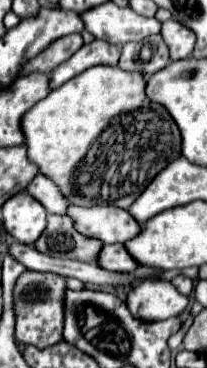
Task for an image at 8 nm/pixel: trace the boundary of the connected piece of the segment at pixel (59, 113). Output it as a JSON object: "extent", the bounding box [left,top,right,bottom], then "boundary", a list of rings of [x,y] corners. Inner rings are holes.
{"extent":[21,67,181,209],"boundary":[[[91,67],[59,89],[53,89],[23,115],[21,131],[29,161],[57,183],[71,205],[81,207],[115,205],[129,209],[155,175],[181,155],[181,133],[165,107],[147,99],[143,75],[133,75],[119,67]]]}

